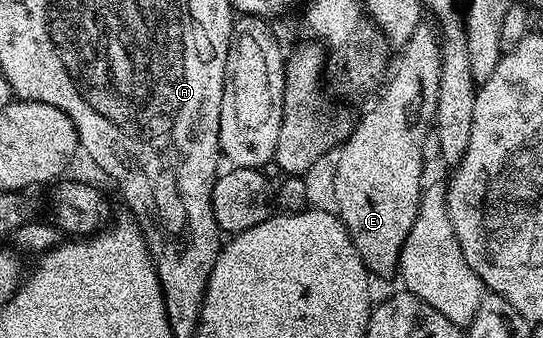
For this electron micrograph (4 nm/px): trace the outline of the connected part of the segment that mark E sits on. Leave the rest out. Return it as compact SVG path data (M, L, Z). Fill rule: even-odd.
M422 25L415 29L415 33L411 33L411 41L407 41L399 48L397 60L392 60L391 70L388 72L387 78L384 80L383 86L380 88L377 100L373 103L373 108L366 113L360 120L359 118L353 124L353 131L349 134L348 139L341 144L337 159L337 168L333 171L333 199L337 202L335 206L336 214L339 216L342 223L345 224L345 230L353 238L353 244L359 254L361 260L365 262L366 267L374 276L389 275L398 270L398 259L404 243L407 241L408 234L411 233L411 227L415 224L415 219L420 211L420 199L423 190L423 180L421 181L421 170L426 170L427 165L423 161L423 141L425 134L431 130L431 124L435 113L437 112L437 102L439 101L439 77L441 76L441 45L439 35L436 30L433 31L428 25Z

